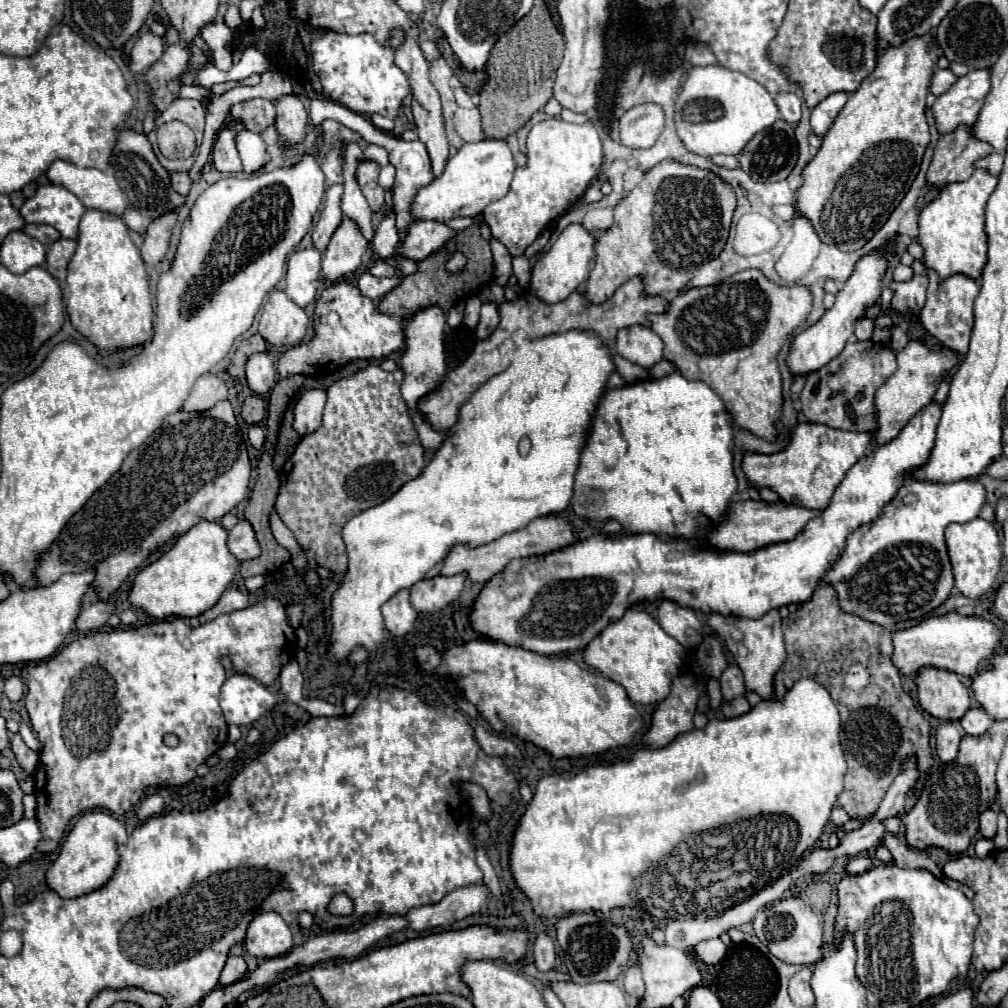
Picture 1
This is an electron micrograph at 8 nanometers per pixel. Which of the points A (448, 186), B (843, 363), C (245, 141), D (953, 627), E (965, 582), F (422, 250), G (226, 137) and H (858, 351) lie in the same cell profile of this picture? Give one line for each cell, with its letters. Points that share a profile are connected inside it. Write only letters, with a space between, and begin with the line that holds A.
A
B H
C
D
E
F
G

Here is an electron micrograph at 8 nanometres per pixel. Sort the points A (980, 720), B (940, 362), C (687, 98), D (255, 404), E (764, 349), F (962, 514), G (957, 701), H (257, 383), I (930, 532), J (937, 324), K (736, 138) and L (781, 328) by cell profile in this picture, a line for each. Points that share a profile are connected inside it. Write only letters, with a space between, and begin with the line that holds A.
A
B
C K
D
E L
F I
G
H
J

